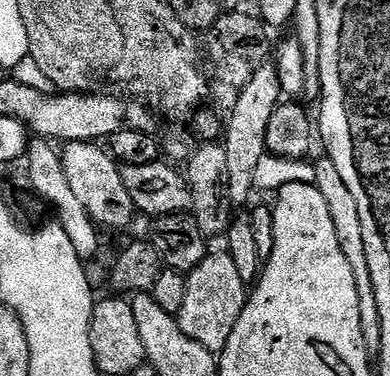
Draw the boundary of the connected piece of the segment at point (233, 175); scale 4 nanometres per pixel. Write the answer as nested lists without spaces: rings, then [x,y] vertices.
[[[267,63],[251,75],[251,83],[244,85],[236,94],[233,114],[223,129],[223,144],[227,151],[227,179],[229,180],[229,199],[234,206],[241,205],[254,192],[253,172],[259,167],[259,159],[266,155],[265,136],[271,115],[282,104],[283,94],[279,87],[276,64]]]

